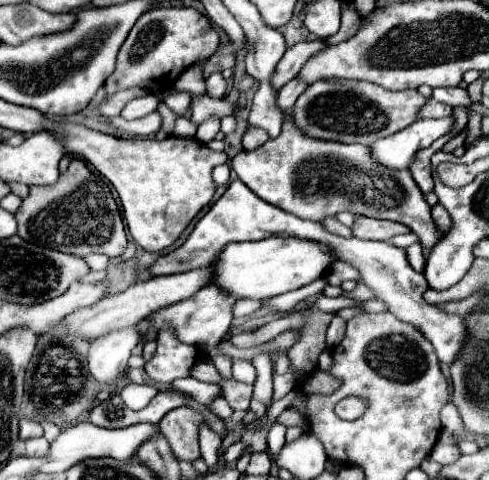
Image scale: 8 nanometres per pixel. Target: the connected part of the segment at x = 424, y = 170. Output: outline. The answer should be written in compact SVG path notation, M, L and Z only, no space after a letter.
M443 136L439 138L437 142L433 142L429 148L425 150L419 150L419 154L415 156L413 164L411 164L411 174L413 174L413 180L417 182L417 186L421 188L421 192L429 194L433 192L433 178L431 178L431 156L441 150L441 146L447 143L449 136Z

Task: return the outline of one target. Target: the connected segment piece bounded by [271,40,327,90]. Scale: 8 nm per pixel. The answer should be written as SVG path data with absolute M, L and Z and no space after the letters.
M315 40L315 42L299 42L299 44L287 48L287 52L285 52L283 58L279 60L279 64L277 64L277 68L275 68L273 76L271 76L271 86L273 86L275 90L281 90L289 80L293 80L293 78L297 76L297 72L299 72L299 68L303 66L305 60L307 60L309 56L317 54L317 52L319 52L321 48L325 48L325 46L327 46L325 42Z

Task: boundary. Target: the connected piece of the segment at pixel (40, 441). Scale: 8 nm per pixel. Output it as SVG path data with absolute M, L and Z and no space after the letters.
M33 438L33 440L25 442L25 448L27 448L27 456L33 456L33 458L39 456L39 458L43 458L43 454L47 454L51 444L45 438Z

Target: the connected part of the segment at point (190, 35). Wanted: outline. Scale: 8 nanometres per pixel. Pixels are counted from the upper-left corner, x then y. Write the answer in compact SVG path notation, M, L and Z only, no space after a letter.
M151 8L145 12L131 28L127 40L123 42L115 72L105 80L107 94L123 88L143 86L153 90L165 90L175 84L183 70L187 70L195 60L209 58L219 46L219 36L211 28L209 20L195 8Z

